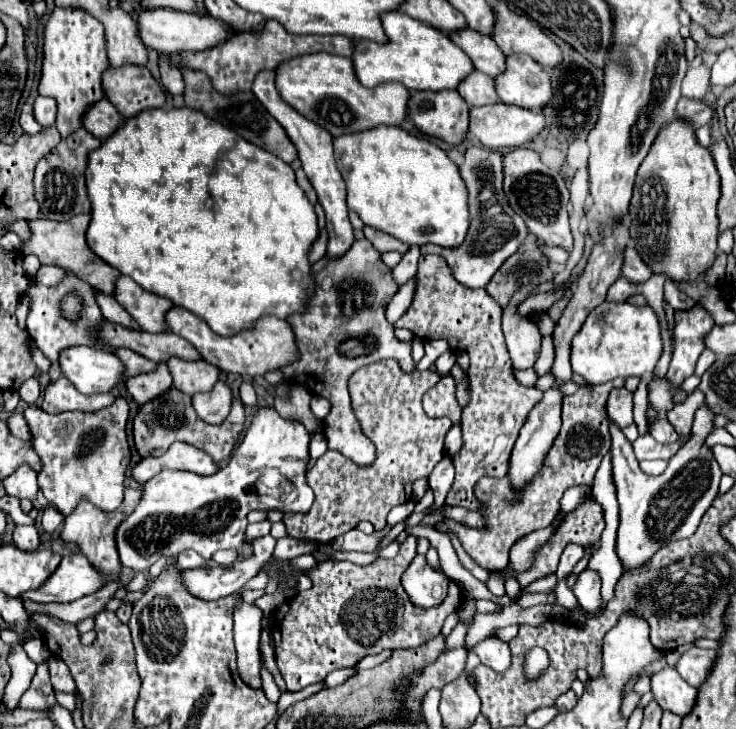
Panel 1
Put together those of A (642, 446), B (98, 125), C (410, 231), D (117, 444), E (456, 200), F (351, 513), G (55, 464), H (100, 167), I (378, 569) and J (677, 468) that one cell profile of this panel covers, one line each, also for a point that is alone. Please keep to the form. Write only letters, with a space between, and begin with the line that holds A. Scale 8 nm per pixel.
A
B
C E
D G
F
H
I
J

